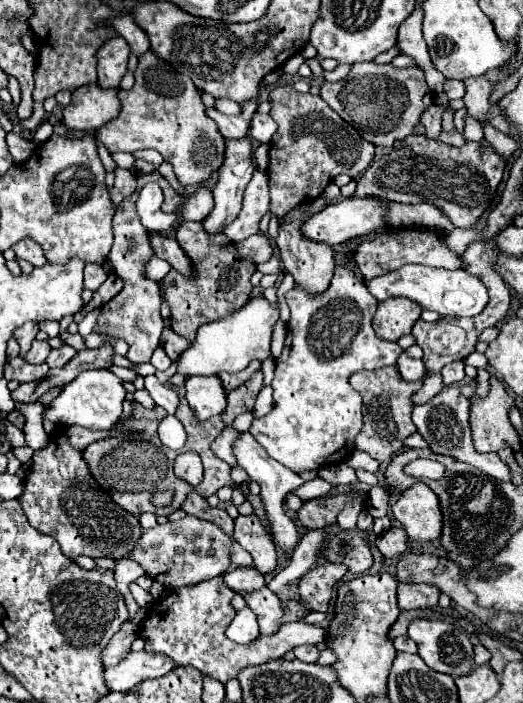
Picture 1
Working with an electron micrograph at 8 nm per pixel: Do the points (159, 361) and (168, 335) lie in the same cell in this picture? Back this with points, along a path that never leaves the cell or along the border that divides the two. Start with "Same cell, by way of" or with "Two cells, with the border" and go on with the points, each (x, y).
Two cells, with the border (160, 346), (163, 346), (163, 349), (165, 349), (167, 355), (172, 359), (172, 361)

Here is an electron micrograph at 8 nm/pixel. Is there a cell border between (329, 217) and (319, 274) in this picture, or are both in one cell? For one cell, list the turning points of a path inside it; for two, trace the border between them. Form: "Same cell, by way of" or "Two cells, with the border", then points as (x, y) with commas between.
Two cells, with the border (307, 217), (301, 227), (301, 235), (305, 239), (309, 239), (309, 241), (326, 243), (332, 248)

